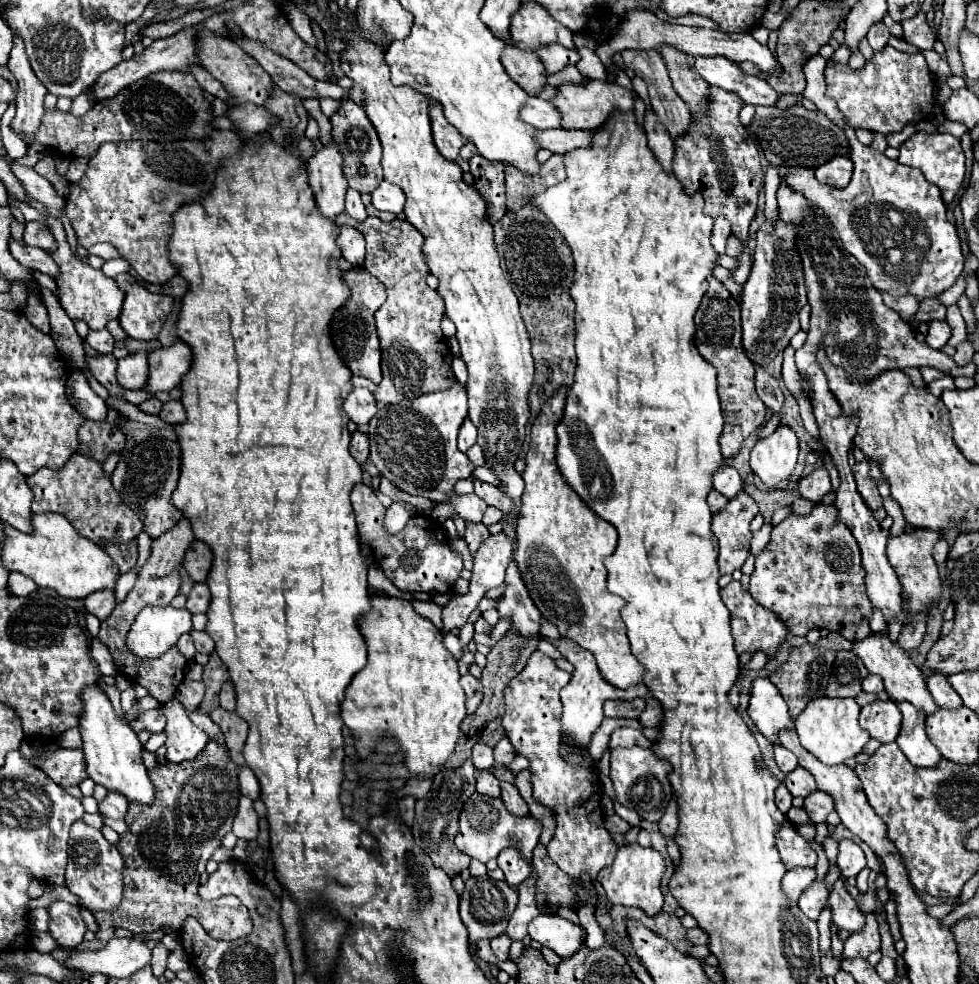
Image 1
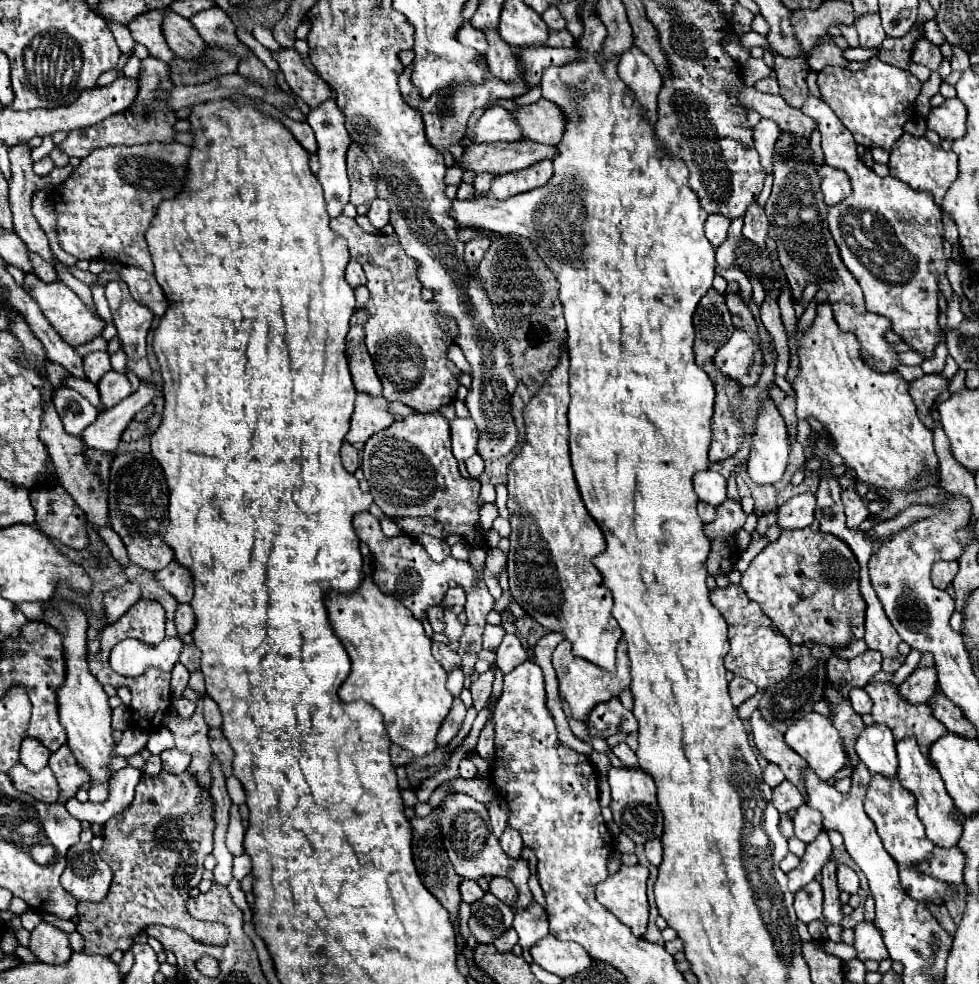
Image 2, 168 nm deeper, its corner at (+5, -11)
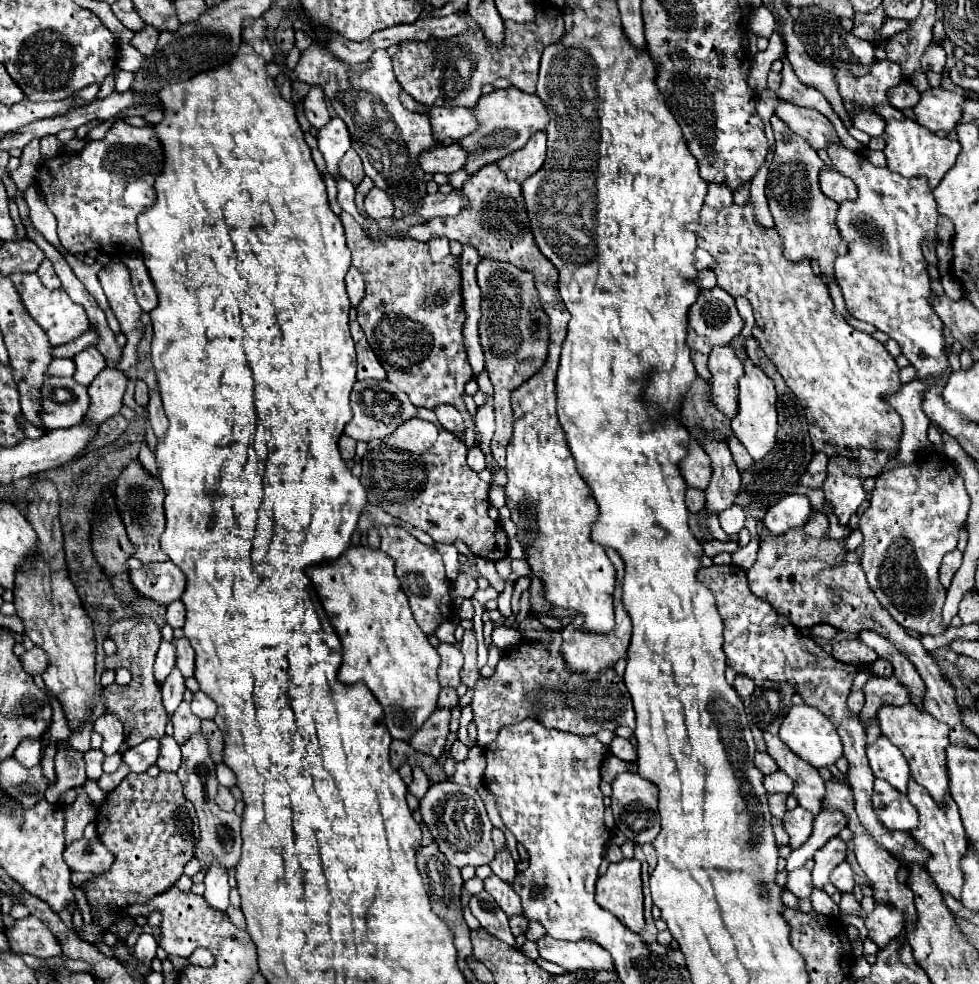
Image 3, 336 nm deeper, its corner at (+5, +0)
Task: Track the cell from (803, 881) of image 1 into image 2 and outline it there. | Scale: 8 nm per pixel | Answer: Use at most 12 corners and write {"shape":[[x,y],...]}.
{"shape":[[822,830],[806,846],[796,870],[788,872],[788,888],[796,894],[812,882],[832,854]]}

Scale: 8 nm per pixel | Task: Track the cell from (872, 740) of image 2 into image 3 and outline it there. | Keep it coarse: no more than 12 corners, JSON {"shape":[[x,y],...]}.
{"shape":[[884,735],[868,747],[874,777],[908,791],[908,761]]}

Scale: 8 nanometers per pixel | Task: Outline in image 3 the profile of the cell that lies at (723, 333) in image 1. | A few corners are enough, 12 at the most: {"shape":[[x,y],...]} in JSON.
{"shape":[[724,289],[702,291],[688,311],[688,347],[696,373],[744,327]]}

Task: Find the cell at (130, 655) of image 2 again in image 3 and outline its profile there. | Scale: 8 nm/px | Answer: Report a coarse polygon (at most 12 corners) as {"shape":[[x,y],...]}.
{"shape":[[162,641],[154,663],[154,679],[162,685],[174,669],[176,649]]}

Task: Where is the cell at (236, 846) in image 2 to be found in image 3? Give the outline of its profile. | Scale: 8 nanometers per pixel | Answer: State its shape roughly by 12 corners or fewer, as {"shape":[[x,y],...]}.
{"shape":[[218,787],[216,803],[222,811],[234,811],[234,797],[226,787]]}

